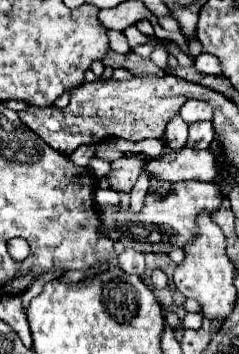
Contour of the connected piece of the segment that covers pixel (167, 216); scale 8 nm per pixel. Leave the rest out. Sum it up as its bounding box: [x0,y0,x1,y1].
[99,180,223,252]

